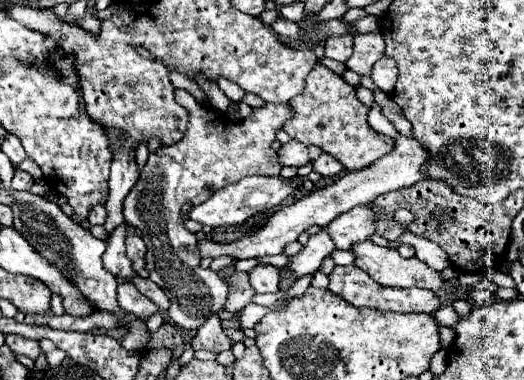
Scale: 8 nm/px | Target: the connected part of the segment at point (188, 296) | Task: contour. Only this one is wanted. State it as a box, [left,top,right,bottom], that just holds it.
[124,90,292,330]

